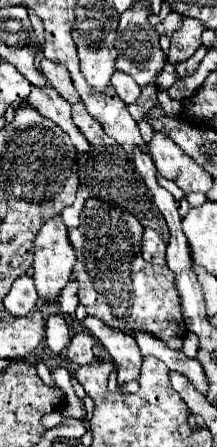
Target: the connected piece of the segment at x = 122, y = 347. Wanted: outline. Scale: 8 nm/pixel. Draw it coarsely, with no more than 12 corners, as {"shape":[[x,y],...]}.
{"shape":[[97,317],[83,325],[103,343],[117,369],[119,389],[139,379],[143,355],[129,333]]}

